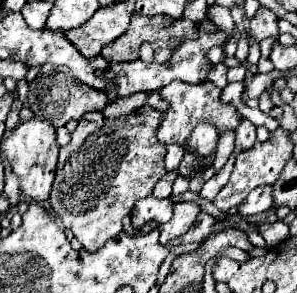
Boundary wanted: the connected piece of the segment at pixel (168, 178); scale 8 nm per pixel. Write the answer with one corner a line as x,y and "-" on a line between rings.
178,170
166,172
166,174
160,178
158,186
154,186
154,192
152,192
152,194
154,194
156,198
168,198
168,196
172,194
172,184
174,184
176,176
178,176

